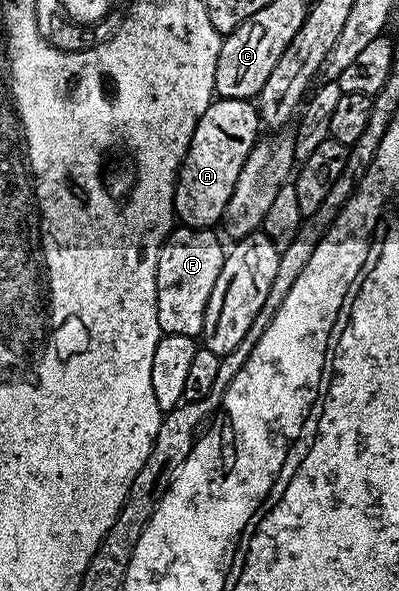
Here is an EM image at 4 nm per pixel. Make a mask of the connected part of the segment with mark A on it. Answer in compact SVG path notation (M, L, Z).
M216 98L201 114L197 126L193 130L193 138L179 165L179 174L175 178L175 214L180 225L188 228L214 229L223 219L229 198L233 194L233 186L237 186L237 174L241 174L241 166L245 166L245 158L253 150L256 140L260 139L261 121L258 107L251 100L224 100Z

